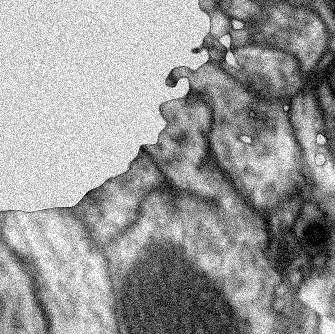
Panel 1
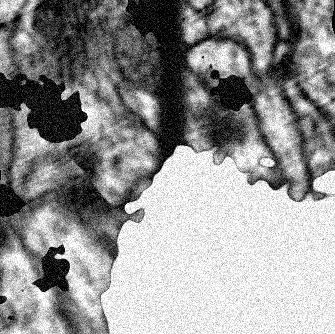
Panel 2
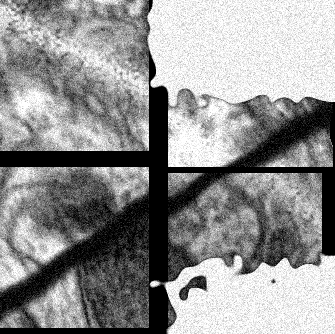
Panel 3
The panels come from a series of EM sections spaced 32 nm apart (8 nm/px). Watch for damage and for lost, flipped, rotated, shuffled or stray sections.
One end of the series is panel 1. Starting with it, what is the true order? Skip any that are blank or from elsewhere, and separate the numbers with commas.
1, 2, 3

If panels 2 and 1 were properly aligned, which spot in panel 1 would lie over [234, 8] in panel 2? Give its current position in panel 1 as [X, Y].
[287, 20]

